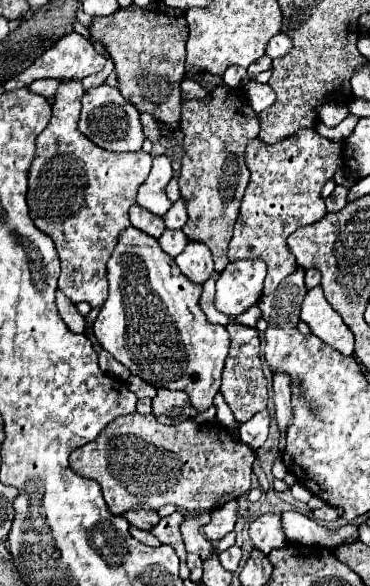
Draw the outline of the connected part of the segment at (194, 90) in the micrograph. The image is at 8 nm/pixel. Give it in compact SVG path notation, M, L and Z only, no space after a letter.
M182 79L180 91L182 91L182 101L190 101L190 99L206 101L206 99L210 99L208 91L198 81L194 81L194 79Z

